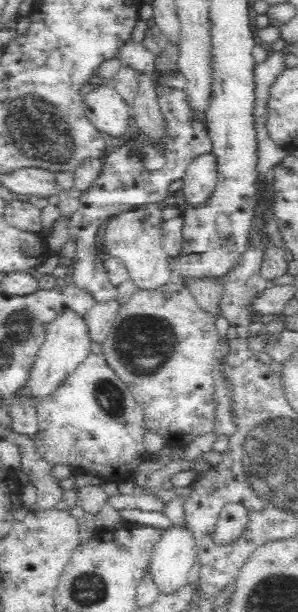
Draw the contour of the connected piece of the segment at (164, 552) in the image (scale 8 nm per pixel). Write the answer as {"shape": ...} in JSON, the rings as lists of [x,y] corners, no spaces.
{"shape":[[[172,528],[163,532],[151,554],[149,573],[157,596],[174,594],[188,583],[188,574],[194,565],[194,539],[184,530]]]}

